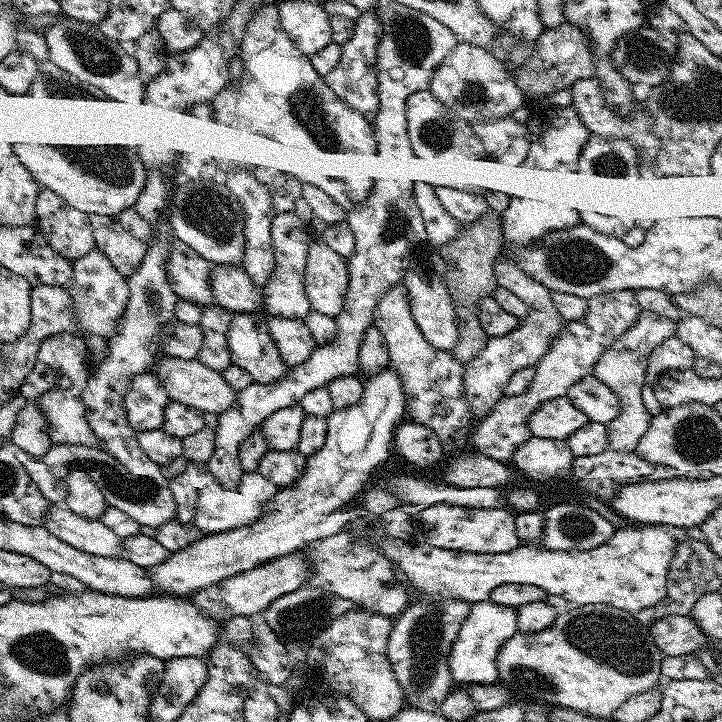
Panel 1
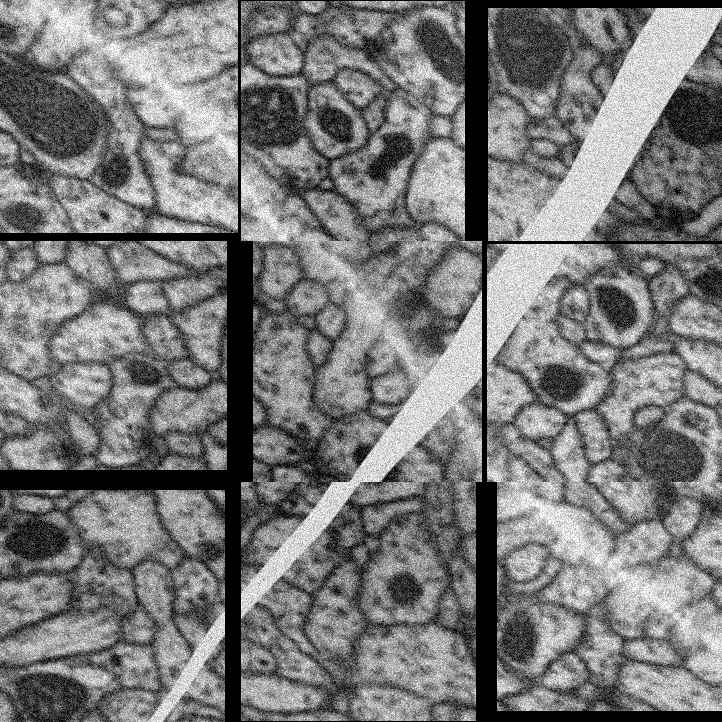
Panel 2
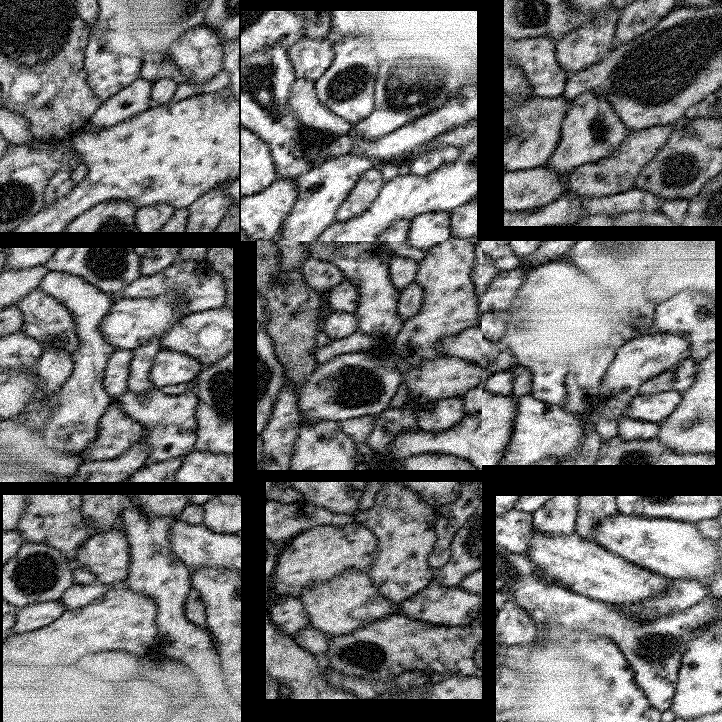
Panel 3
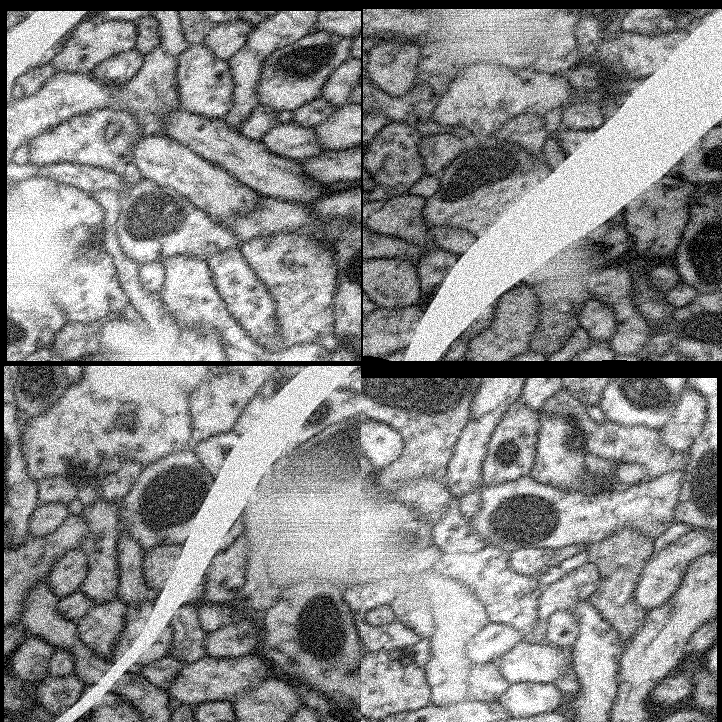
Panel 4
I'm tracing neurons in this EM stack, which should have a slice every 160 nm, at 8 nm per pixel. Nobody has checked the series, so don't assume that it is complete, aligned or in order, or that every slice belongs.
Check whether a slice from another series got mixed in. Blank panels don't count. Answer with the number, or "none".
none

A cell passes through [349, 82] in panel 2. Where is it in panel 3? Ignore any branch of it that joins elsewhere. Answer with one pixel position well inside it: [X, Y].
[310, 58]

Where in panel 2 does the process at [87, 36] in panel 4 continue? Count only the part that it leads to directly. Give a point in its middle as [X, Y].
[270, 445]

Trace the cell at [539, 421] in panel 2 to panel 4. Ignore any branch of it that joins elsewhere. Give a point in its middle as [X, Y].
[522, 700]

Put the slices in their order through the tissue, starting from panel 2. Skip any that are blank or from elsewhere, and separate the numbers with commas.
2, 3, 4, 1

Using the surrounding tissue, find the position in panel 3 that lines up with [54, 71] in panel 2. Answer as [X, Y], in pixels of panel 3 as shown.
[676, 19]

